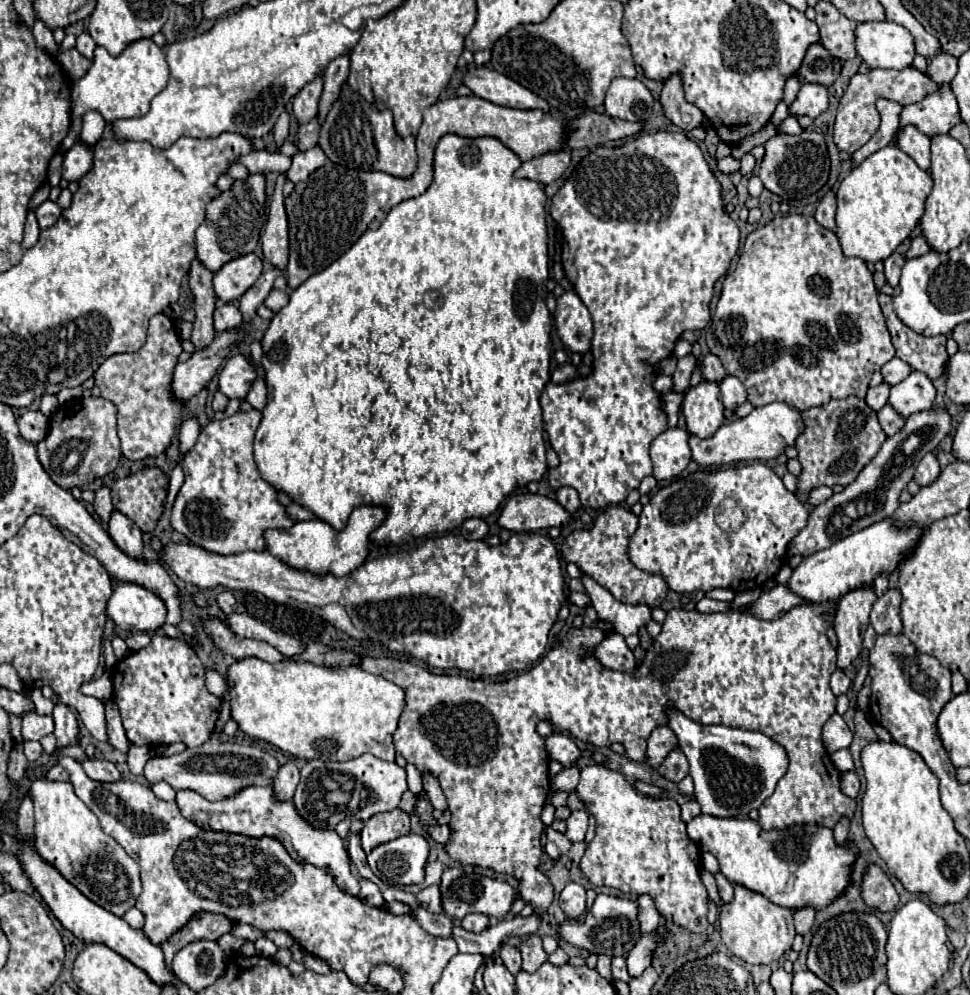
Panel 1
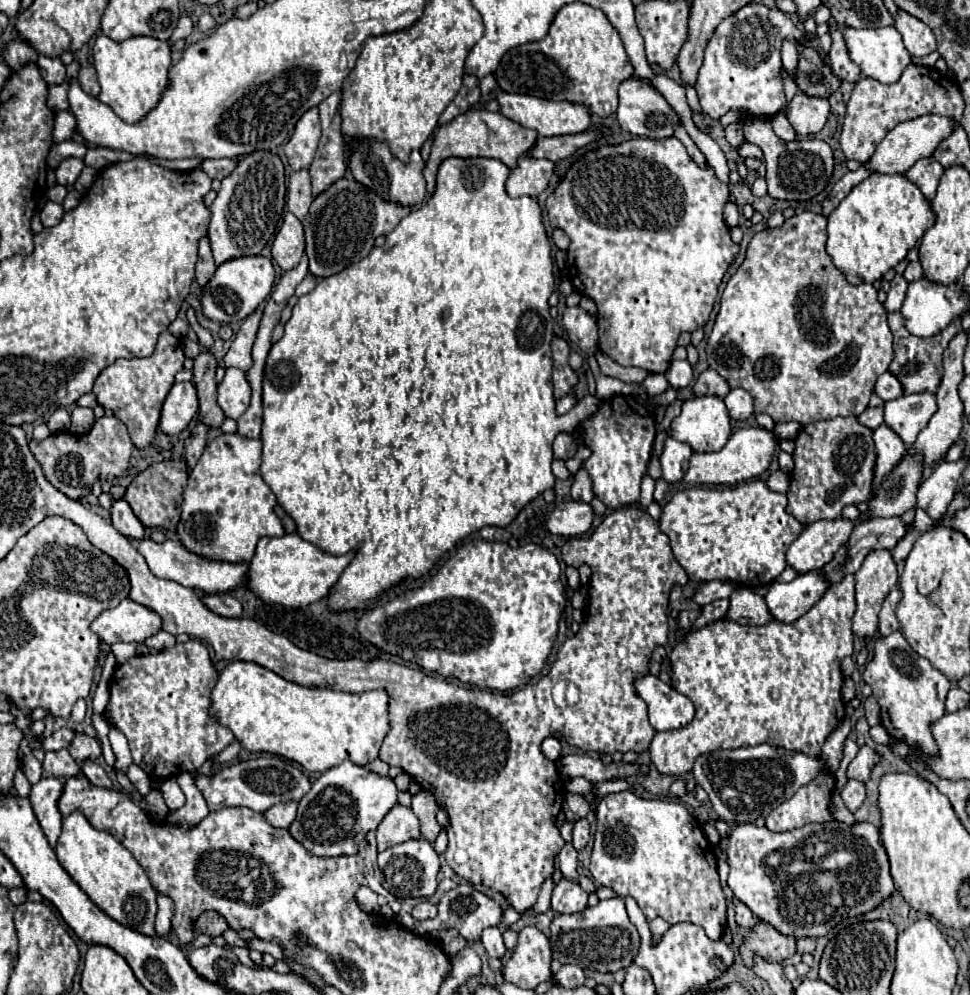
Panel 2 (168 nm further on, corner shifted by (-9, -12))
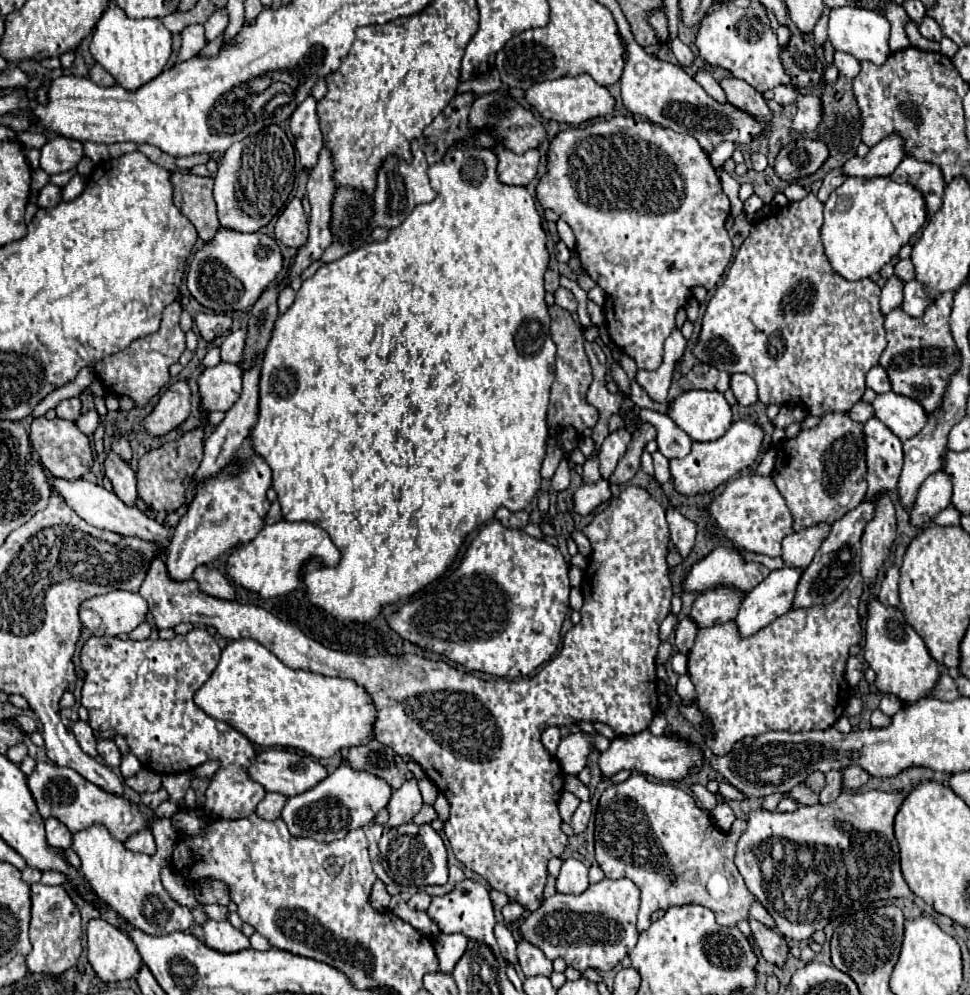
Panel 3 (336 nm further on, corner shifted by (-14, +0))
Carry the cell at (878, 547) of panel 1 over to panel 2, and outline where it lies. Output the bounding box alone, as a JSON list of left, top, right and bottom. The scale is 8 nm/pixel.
[767,571,829,623]

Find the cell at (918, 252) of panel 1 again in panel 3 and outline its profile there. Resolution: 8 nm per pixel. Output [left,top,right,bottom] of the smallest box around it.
[894,259,914,283]

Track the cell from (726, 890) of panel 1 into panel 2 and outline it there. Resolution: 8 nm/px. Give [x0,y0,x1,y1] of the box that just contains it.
[735,901,757,929]

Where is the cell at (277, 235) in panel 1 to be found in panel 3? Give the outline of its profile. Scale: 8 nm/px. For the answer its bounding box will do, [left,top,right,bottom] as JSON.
[276,199,308,247]

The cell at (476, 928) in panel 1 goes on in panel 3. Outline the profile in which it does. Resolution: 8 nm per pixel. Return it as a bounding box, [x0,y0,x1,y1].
[494,921,518,965]

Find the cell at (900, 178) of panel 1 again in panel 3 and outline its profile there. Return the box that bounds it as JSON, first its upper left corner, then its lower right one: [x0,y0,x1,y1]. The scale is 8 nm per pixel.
[820,177,926,281]

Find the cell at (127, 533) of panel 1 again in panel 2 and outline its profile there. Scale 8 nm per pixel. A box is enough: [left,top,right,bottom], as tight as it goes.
[111,499,145,539]

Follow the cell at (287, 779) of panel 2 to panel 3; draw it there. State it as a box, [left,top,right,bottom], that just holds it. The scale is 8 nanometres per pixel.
[248,749,328,797]

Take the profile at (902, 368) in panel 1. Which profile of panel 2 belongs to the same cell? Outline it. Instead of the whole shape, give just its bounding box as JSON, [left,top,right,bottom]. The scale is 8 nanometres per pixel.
[875,371,905,401]

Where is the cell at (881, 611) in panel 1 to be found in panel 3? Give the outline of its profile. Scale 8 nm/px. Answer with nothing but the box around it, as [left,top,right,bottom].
[878,565,900,607]

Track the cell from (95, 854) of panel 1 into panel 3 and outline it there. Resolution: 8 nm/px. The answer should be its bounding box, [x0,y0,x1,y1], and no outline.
[72,818,194,935]

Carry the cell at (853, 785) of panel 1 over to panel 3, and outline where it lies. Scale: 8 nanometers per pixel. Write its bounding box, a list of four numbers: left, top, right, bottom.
[844,765,868,789]

